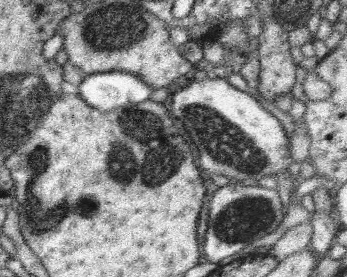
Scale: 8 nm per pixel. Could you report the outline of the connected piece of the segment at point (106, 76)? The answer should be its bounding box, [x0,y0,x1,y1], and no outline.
[78,70,151,112]

